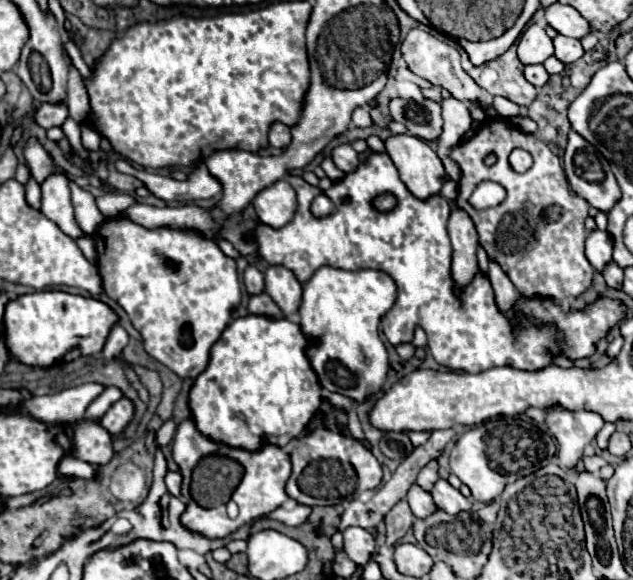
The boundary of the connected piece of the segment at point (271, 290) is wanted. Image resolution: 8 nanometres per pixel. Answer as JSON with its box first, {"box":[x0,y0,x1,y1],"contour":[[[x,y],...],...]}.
{"box":[266,267,302,317],"contour":[[[286,267],[266,269],[266,293],[282,309],[284,317],[296,317],[302,301],[302,283]]]}

